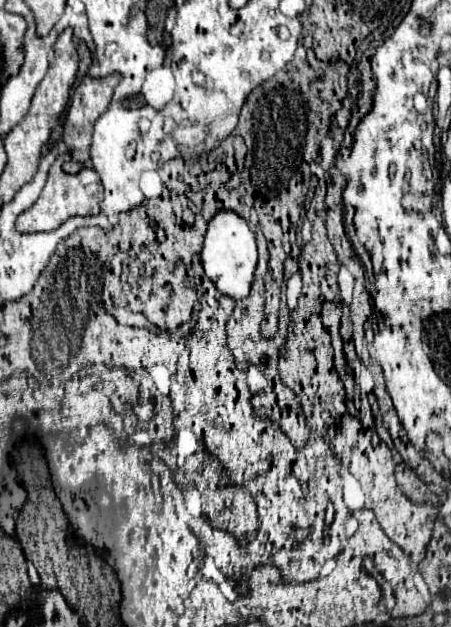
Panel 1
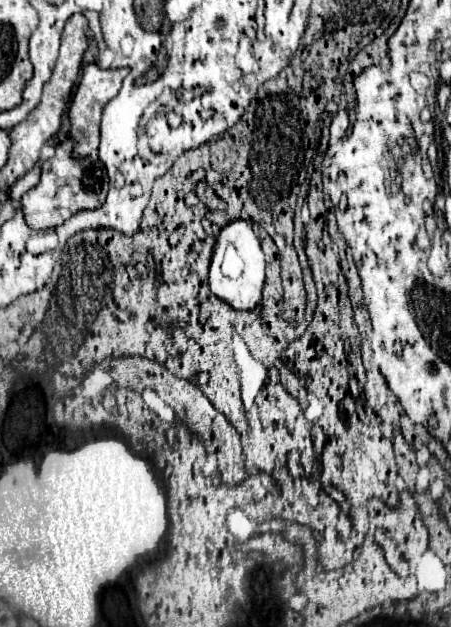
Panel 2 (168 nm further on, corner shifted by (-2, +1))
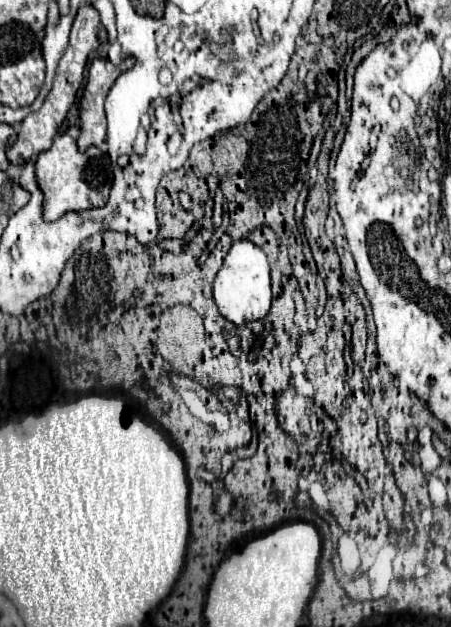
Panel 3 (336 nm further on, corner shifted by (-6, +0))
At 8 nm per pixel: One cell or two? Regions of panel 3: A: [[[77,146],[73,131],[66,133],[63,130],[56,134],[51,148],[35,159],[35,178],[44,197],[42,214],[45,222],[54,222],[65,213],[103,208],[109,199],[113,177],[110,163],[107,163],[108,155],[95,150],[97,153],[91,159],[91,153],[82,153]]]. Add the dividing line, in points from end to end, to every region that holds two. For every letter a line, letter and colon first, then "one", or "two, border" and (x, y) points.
A: one

